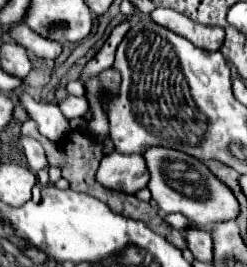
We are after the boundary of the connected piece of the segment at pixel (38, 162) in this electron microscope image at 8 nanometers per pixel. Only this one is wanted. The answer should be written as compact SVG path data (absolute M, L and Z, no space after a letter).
M19 136L19 144L23 146L25 158L27 158L29 168L31 168L33 172L39 172L41 168L49 166L49 164L47 164L45 150L43 150L41 142L37 142L37 140L35 140L35 138L31 138L31 136Z

